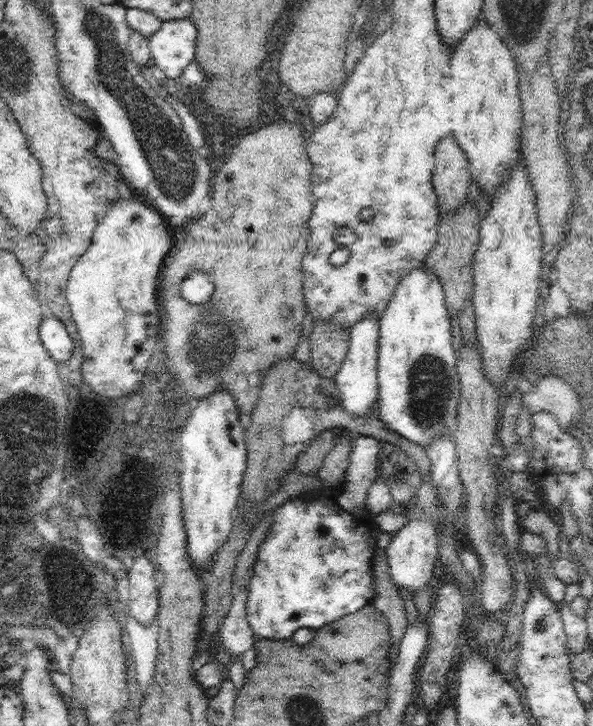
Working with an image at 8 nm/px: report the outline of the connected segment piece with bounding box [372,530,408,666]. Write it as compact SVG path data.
M381 530L376 539L378 546L374 550L373 558L376 594L374 594L372 605L388 619L390 625L392 643L392 646L390 646L390 663L392 663L392 666L396 663L396 657L398 657L398 651L400 651L400 641L404 637L408 622L406 607L404 607L404 601L394 585L392 575L390 575L388 557L386 556L386 548L390 546L392 538L398 534L398 531L386 532L386 530Z

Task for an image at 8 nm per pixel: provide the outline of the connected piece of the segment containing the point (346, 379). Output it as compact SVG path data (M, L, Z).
M368 313L362 316L358 323L352 325L348 354L334 379L338 384L341 408L358 415L358 417L369 416L369 409L378 398L377 358L380 317L380 313Z

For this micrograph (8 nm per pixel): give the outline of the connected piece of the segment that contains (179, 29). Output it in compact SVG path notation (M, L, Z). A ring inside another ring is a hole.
M189 18L164 21L160 30L149 39L151 63L163 70L168 78L179 78L184 68L194 61L197 32L194 21Z

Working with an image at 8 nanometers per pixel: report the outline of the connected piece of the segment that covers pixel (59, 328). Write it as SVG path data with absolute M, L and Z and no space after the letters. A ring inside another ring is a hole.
M47 311L40 322L40 340L44 342L46 350L57 363L64 363L72 358L74 352L72 334L63 321Z

